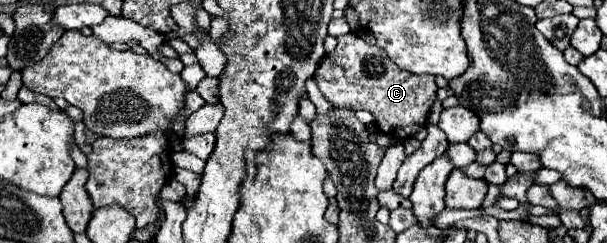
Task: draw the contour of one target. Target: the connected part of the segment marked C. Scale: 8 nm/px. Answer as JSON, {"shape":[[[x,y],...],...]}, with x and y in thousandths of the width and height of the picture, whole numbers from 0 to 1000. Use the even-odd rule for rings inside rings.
{"shape":[[[582,136],[565,144],[555,169],[552,210],[532,235],[519,300],[519,342],[535,407],[549,440],[575,440],[582,457],[601,449],[614,465],[618,514],[651,580],[667,580],[694,539],[703,514],[703,481],[717,416],[717,317],[664,292],[641,243],[641,226],[634,226],[628,193],[605,185]]]}

